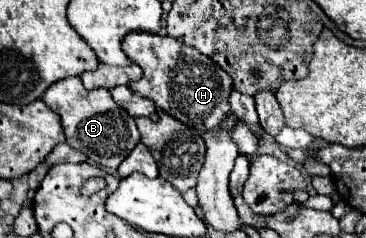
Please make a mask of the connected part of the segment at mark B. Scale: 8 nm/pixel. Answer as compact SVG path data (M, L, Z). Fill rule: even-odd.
M67 77L63 81L53 83L43 93L41 99L47 103L51 111L55 111L61 117L67 143L73 149L87 153L89 163L117 169L119 163L139 143L139 131L137 131L135 119L113 101L107 89L95 89L95 91L85 89L81 83L81 77Z

